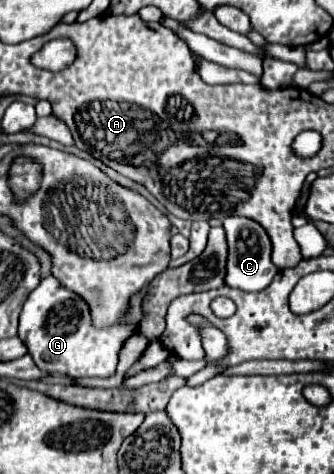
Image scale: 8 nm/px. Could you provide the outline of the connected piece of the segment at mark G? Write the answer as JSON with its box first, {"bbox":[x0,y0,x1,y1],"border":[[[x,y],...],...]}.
{"bbox":[18,276,146,378],"border":[[[48,276],[40,280],[38,288],[32,290],[28,300],[24,302],[18,336],[28,346],[28,352],[34,358],[36,366],[40,370],[46,370],[48,374],[64,374],[70,378],[84,376],[108,378],[116,370],[120,348],[132,334],[138,334],[140,322],[144,318],[142,312],[144,296],[146,288],[136,292],[128,302],[126,314],[116,324],[106,328],[94,328],[90,308],[84,302],[84,298],[64,288],[54,276]]]}

